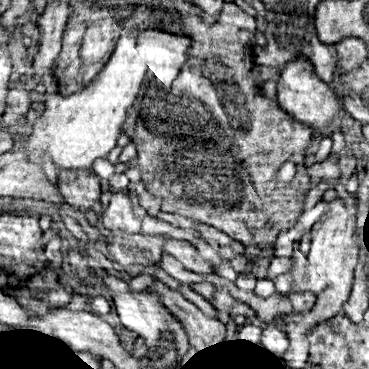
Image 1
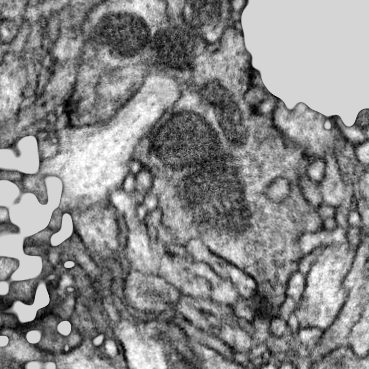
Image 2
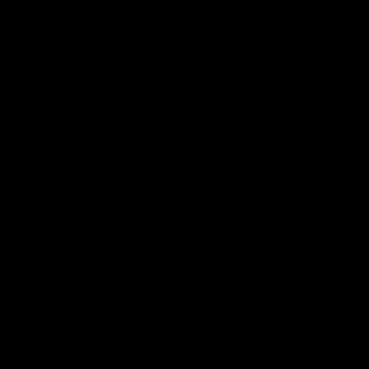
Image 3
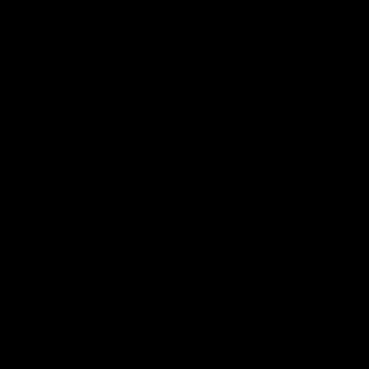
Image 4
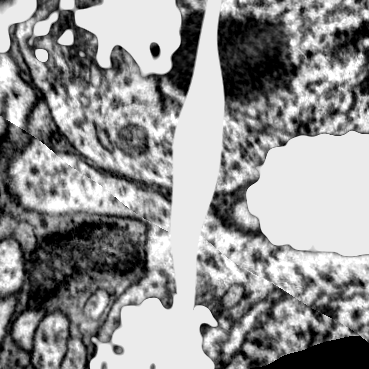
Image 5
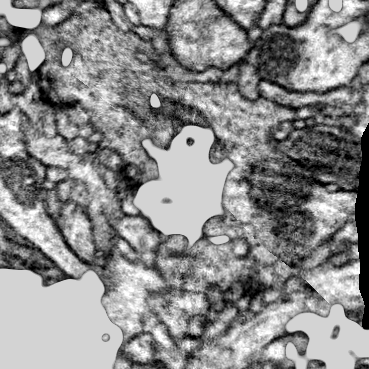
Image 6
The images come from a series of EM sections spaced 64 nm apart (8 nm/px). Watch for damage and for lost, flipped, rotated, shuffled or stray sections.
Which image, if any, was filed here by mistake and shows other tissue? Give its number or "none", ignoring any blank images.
5

